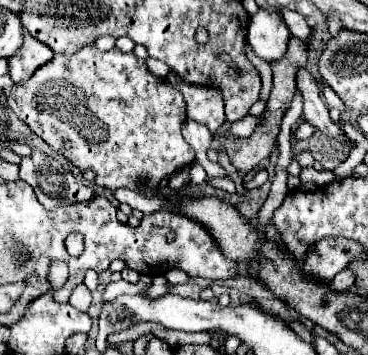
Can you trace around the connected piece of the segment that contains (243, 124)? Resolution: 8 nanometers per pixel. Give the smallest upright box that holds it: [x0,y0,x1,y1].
[215,115,260,139]

